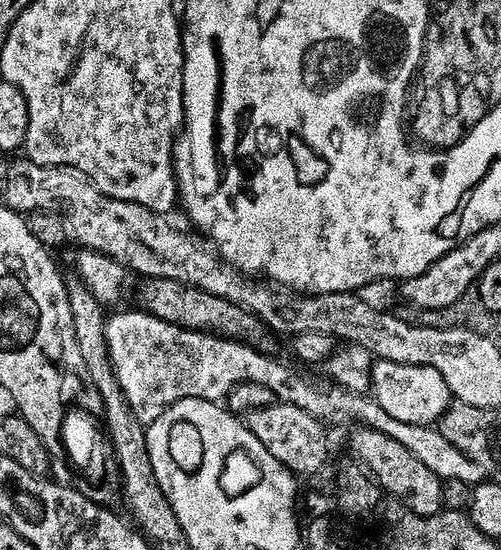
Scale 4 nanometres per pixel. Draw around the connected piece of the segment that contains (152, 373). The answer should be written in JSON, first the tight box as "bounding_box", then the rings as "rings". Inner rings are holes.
{"bounding_box":[106,311,485,486],"rings":[[[135,311],[116,312],[113,316],[111,313],[107,317],[106,346],[110,350],[118,386],[122,386],[122,394],[140,424],[152,424],[158,414],[182,398],[220,402],[230,390],[234,390],[234,386],[242,382],[258,382],[258,386],[269,388],[270,394],[274,394],[279,403],[298,406],[298,410],[306,410],[306,414],[318,418],[325,426],[356,420],[352,422],[390,434],[394,442],[402,442],[402,446],[406,446],[406,450],[410,450],[410,454],[414,454],[414,458],[418,458],[418,462],[439,476],[441,481],[457,480],[473,486],[485,483],[482,466],[478,466],[478,462],[470,462],[458,446],[446,442],[439,427],[398,422],[398,418],[390,418],[390,414],[386,414],[386,410],[382,410],[371,395],[351,392],[328,382],[315,384],[299,372],[299,367],[291,368],[275,360],[275,355],[259,352],[240,340],[228,340],[225,336],[198,332],[194,328],[179,328],[149,312]]]}

